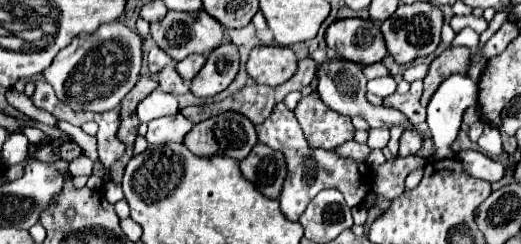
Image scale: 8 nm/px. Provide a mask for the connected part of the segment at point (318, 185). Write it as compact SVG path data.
M284 103L274 105L270 117L262 125L256 125L256 133L258 133L260 143L266 143L268 147L282 151L286 157L288 179L286 179L282 195L280 195L280 209L284 211L284 215L290 221L298 221L300 215L304 213L308 201L312 201L326 187L338 189L346 197L348 207L360 205L364 201L364 197L372 191L372 169L366 163L358 163L348 157L340 157L334 151L310 149L304 141L300 123L296 121L294 113Z

